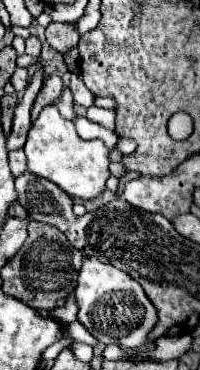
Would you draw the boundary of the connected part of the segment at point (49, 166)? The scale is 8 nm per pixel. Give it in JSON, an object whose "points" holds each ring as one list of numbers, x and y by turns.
{"points":[[48,105,40,111,38,119,30,127,28,141,24,145,28,171,56,183,70,197,78,199,94,199,102,193,106,179,110,177,108,151,110,149,98,139,80,139,74,129,74,123,64,119,54,105]]}

